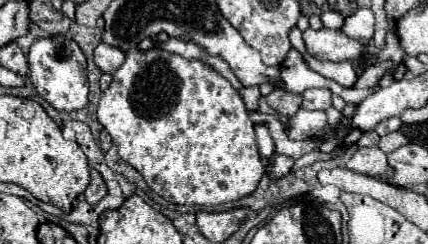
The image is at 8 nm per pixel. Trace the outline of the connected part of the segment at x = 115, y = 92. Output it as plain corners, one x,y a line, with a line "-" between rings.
159,47
149,51
131,51
125,63
113,73
109,89
101,95
97,119
113,137
123,161
135,167
147,185
177,205
219,205
251,195
265,167
255,145
255,131
241,95
231,83
217,75
201,61
187,61
181,55
167,53

